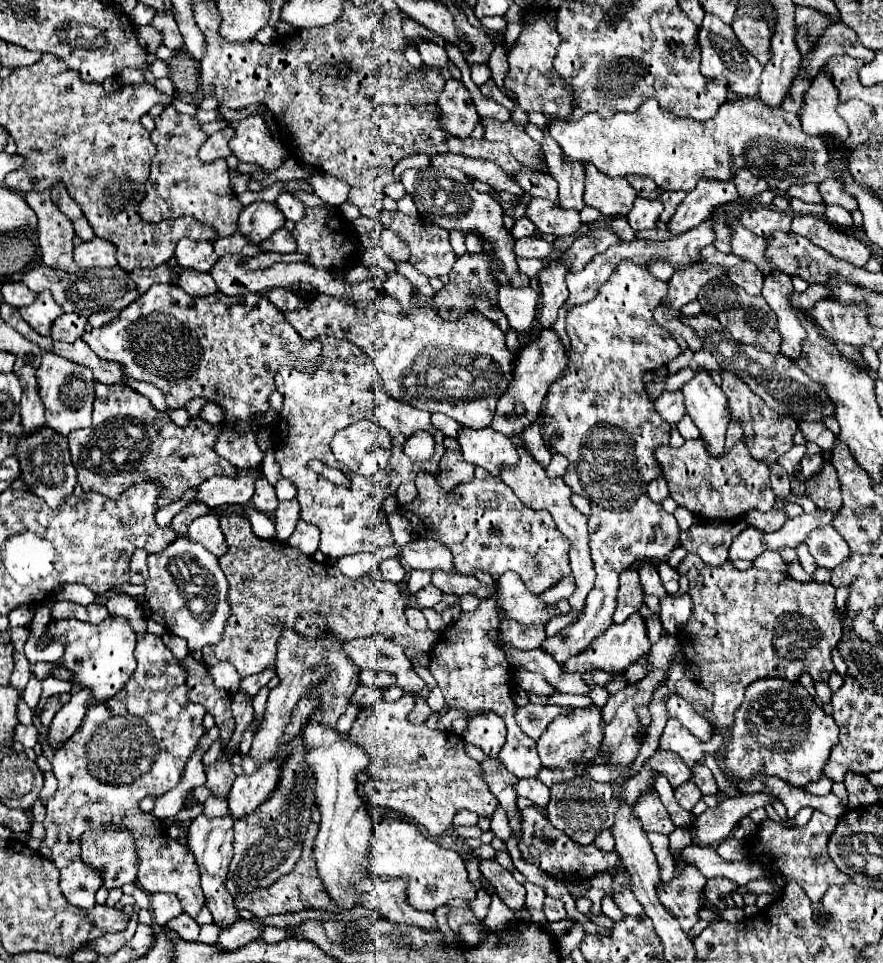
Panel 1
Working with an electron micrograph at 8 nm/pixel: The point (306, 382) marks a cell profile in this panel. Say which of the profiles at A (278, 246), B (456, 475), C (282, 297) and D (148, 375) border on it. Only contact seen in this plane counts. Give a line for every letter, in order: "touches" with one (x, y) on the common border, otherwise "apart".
A: apart
B: touches (438, 463)
C: apart
D: touches (298, 367)

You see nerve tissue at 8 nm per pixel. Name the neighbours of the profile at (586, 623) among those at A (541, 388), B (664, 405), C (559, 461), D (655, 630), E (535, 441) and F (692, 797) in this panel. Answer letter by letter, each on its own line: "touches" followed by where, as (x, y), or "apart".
A: touches (550, 385)
B: touches (660, 415)
C: touches (566, 458)
D: apart
E: touches (541, 432)
F: apart

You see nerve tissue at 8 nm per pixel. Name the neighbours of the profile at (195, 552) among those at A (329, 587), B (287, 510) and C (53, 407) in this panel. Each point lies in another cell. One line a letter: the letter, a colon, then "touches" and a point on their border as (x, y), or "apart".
A: touches (226, 602)
B: apart
C: apart

